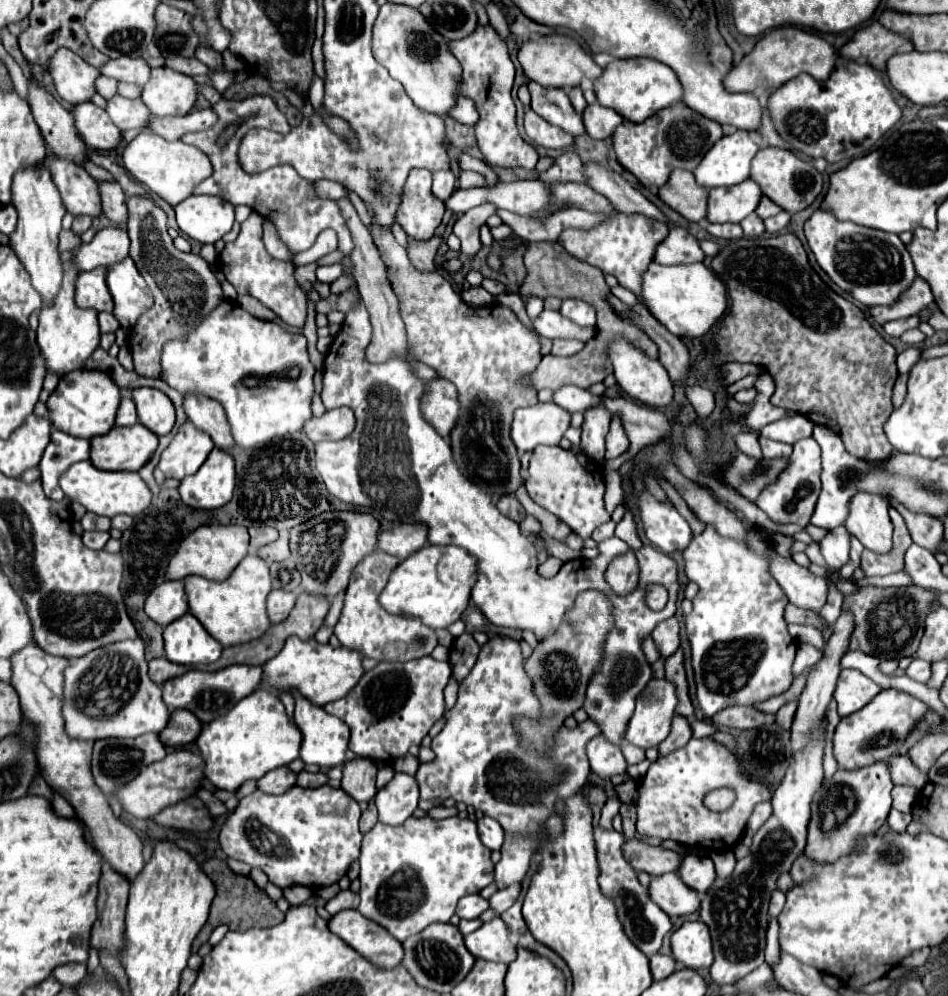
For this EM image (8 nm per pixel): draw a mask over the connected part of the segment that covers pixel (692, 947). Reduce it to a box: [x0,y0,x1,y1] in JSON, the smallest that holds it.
[671,920,713,968]

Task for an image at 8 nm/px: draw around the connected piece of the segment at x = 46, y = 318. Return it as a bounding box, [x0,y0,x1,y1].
[37,266,99,376]

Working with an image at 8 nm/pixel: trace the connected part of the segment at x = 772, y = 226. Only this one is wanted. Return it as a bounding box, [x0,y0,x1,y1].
[765,212,791,234]

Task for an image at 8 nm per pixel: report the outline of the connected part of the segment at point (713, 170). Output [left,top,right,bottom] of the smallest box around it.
[693,130,759,188]

